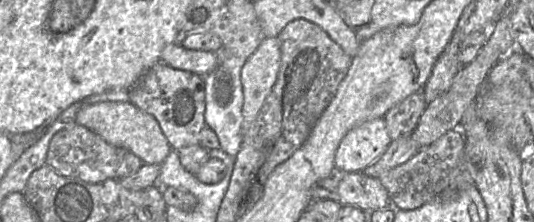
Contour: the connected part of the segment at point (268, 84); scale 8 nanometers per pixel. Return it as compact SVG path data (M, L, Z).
M273 37L265 38L242 67L243 138L276 82L280 63L280 42Z

